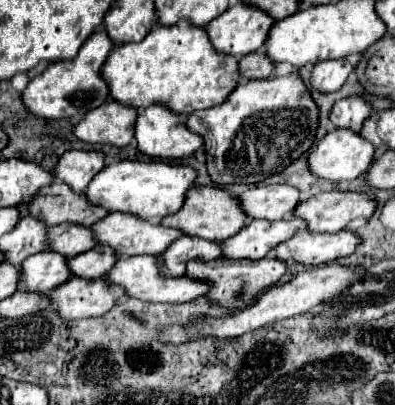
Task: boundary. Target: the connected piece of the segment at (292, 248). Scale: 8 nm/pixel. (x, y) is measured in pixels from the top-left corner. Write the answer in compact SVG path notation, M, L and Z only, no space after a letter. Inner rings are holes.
M347 228L335 234L297 232L291 240L275 248L275 256L285 262L293 260L303 266L321 266L353 254L361 242L361 236Z

